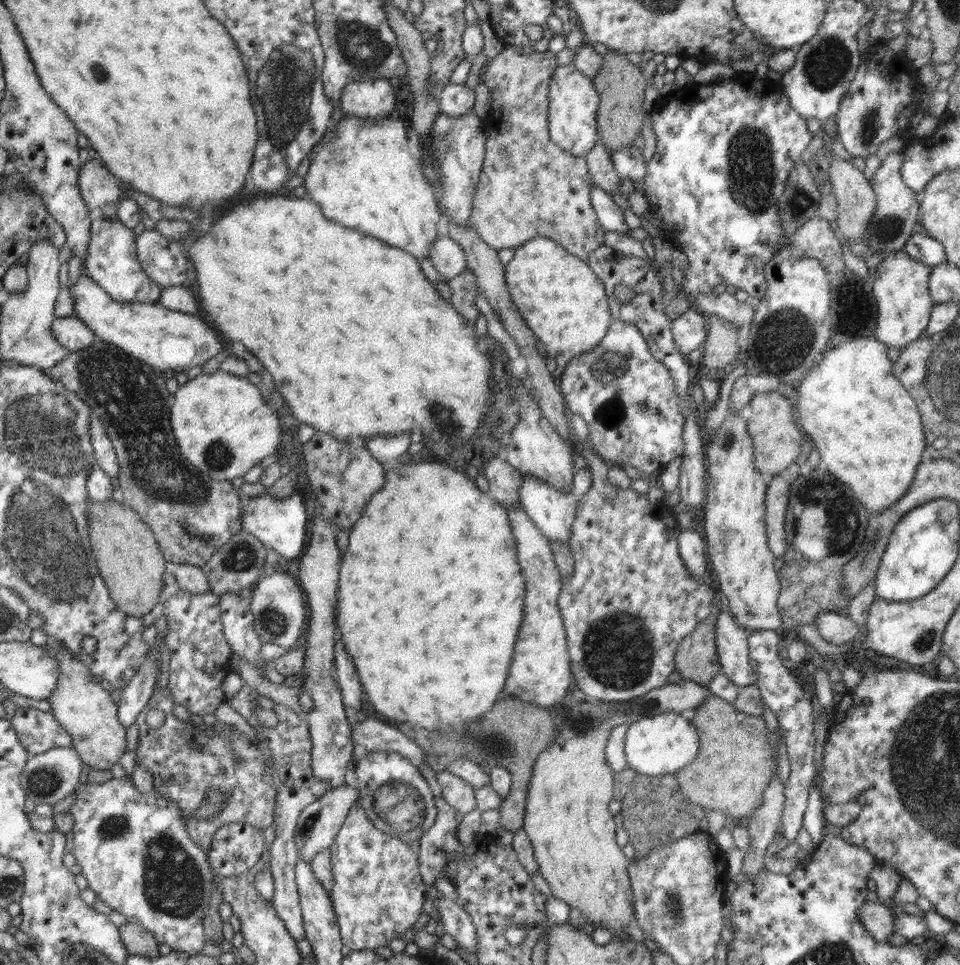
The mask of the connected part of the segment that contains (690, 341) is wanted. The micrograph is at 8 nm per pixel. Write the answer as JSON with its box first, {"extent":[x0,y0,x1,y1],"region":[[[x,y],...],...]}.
{"extent":[671,308,708,356],"region":[[[695,308],[673,320],[671,332],[676,347],[684,356],[698,349],[708,338],[704,318]]]}

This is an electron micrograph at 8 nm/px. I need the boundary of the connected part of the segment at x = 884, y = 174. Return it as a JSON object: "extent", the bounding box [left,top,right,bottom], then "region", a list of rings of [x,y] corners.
{"extent":[865,152,920,254],"region":[[[891,152],[887,158],[881,161],[881,165],[876,169],[870,183],[876,193],[876,210],[869,222],[865,240],[871,250],[870,254],[882,252],[889,254],[901,250],[912,235],[918,229],[918,212],[920,212],[920,203],[918,203],[918,194],[916,191],[908,188],[903,181],[900,167],[904,162],[902,152]]]}

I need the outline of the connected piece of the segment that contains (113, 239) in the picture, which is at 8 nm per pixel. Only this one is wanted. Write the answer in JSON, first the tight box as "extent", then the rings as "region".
{"extent":[83,219,163,304],"region":[[[118,219],[94,220],[92,236],[90,236],[83,264],[83,274],[92,278],[114,300],[159,304],[158,300],[163,287],[142,270],[141,262],[137,258],[136,239],[137,236],[134,235],[132,229]]]}

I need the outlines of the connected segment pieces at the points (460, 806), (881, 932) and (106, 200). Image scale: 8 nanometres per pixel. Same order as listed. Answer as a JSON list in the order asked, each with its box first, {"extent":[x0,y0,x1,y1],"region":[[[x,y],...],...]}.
[{"extent":[437,769,477,814],"region":[[[447,769],[437,773],[437,782],[442,787],[442,798],[460,813],[467,814],[477,809],[476,789]]]},{"extent":[857,901,896,943],"region":[[[866,901],[857,912],[864,929],[877,941],[889,943],[888,939],[896,933],[894,929],[894,910],[886,904]]]},{"extent":[78,159,129,210],"region":[[[100,159],[81,163],[78,186],[81,199],[89,210],[103,208],[106,204],[116,205],[129,198],[127,182],[114,176]]]}]

